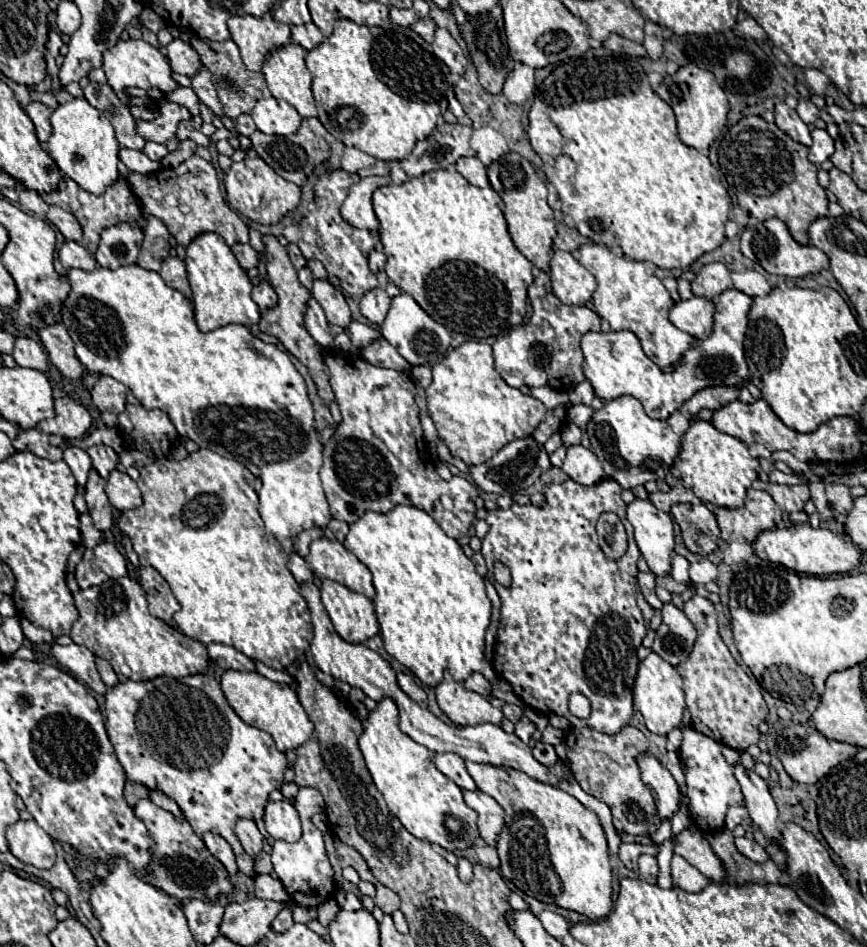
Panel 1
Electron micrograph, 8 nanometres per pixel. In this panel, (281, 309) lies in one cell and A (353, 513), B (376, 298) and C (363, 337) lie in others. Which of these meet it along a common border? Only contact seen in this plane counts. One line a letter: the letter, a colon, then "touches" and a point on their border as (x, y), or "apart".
A: touches (329, 376)
B: apart
C: apart

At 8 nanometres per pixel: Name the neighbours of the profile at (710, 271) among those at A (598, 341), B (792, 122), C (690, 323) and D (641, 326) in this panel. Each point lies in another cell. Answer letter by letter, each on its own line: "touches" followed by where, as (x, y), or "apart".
A: touches (722, 292)
B: apart
C: touches (704, 298)
D: apart

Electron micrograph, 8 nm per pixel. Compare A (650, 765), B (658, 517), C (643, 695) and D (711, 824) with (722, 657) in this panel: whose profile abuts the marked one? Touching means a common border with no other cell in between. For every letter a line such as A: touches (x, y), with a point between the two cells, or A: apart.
A: apart
B: apart
C: touches (682, 687)
D: touches (706, 735)

